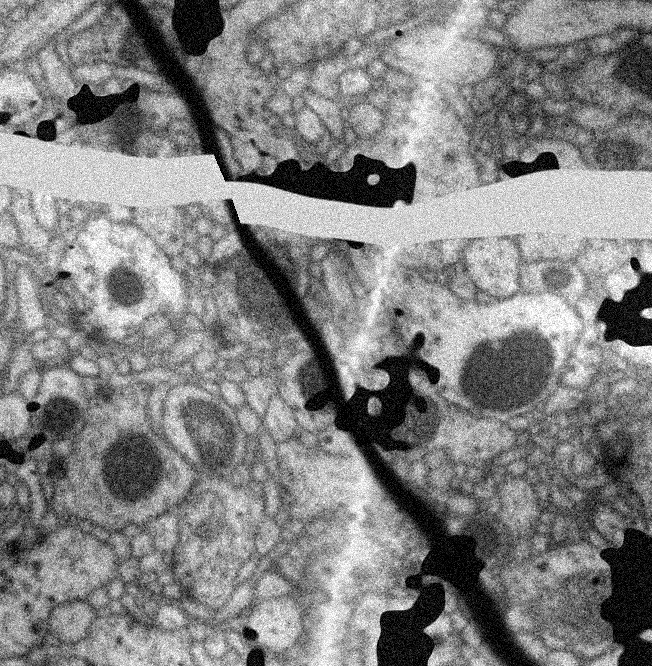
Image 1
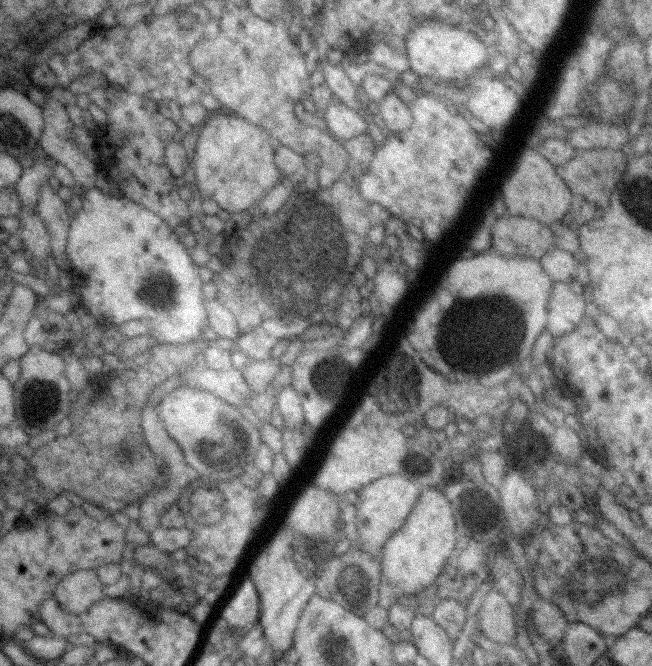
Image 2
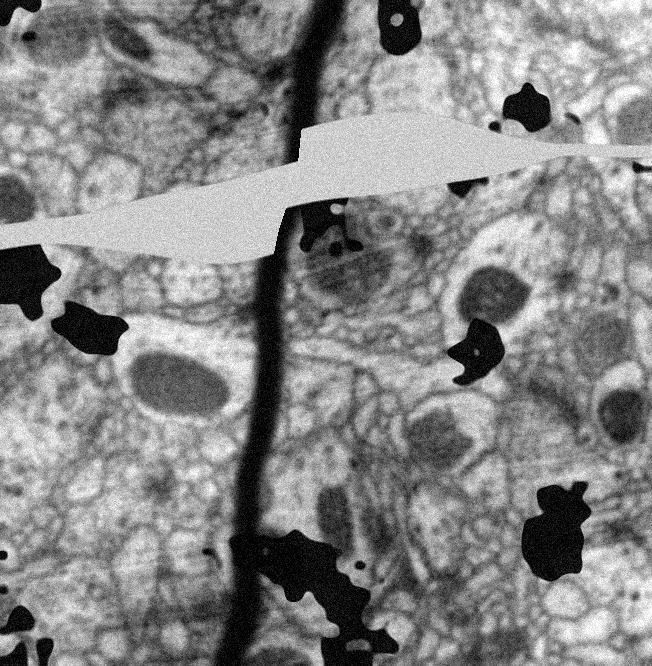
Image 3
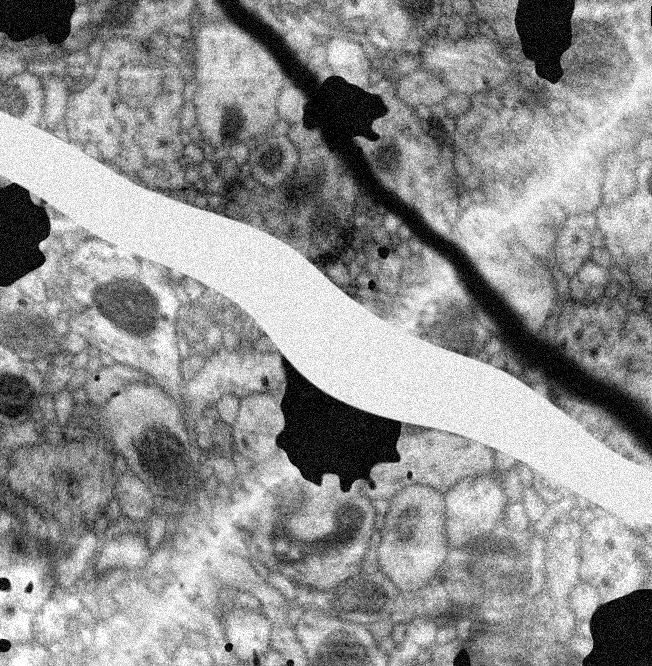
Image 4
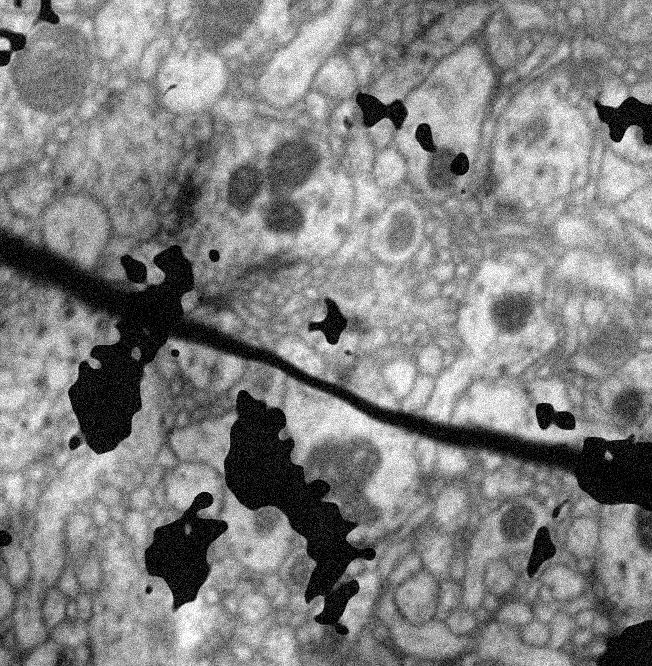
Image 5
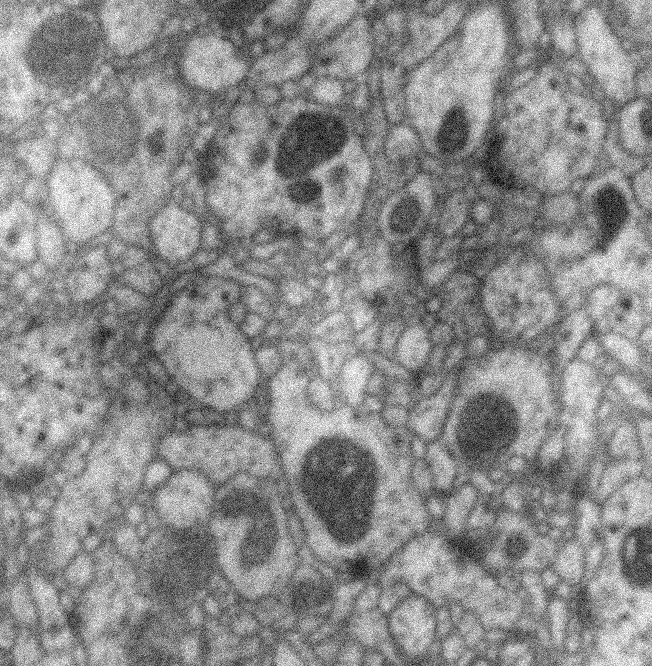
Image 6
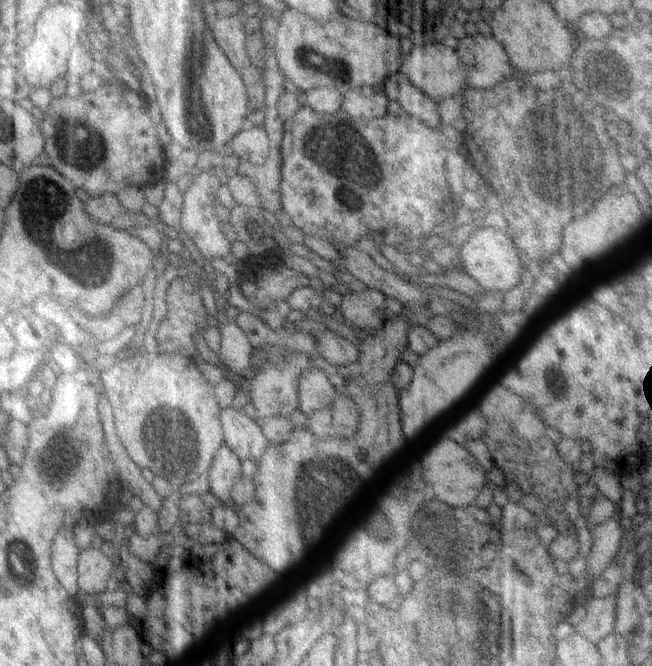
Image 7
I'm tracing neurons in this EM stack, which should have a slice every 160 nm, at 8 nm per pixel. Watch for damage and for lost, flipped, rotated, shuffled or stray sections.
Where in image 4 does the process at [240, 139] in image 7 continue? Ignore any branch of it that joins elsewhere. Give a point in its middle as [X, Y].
[293, 105]

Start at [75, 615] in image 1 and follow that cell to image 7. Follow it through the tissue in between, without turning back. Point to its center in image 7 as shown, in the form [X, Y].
[94, 565]

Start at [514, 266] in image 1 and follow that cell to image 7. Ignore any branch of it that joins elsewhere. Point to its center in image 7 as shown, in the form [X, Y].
[490, 260]

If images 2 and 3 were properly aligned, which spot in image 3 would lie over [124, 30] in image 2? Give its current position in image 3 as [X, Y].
[514, 6]

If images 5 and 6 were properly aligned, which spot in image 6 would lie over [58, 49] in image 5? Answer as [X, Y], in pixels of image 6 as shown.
[62, 36]

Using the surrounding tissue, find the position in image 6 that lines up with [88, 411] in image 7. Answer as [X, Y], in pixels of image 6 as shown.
[574, 399]

